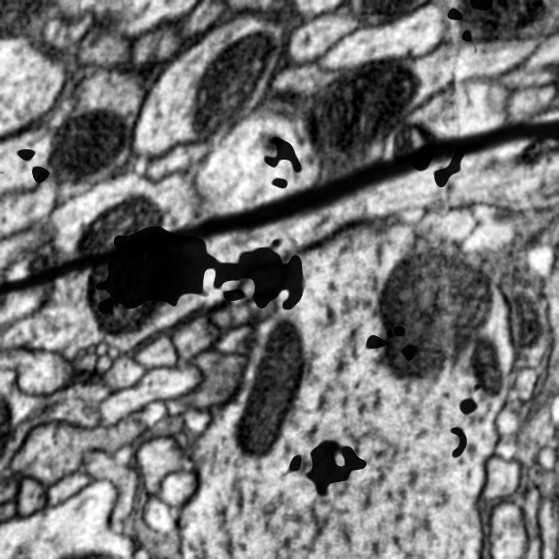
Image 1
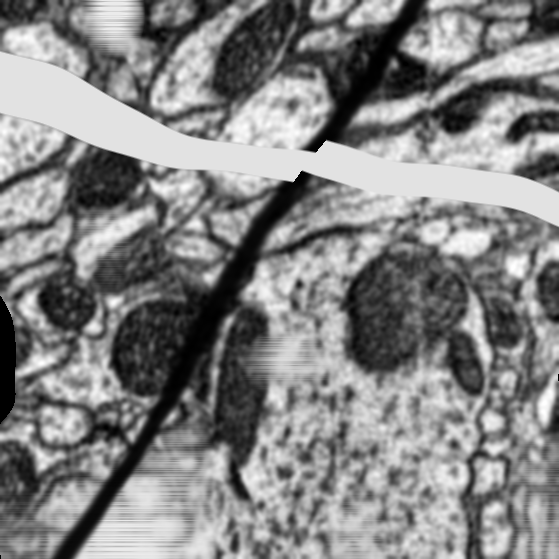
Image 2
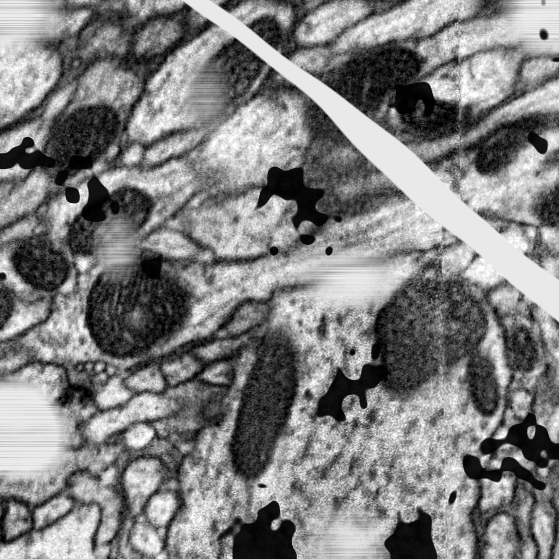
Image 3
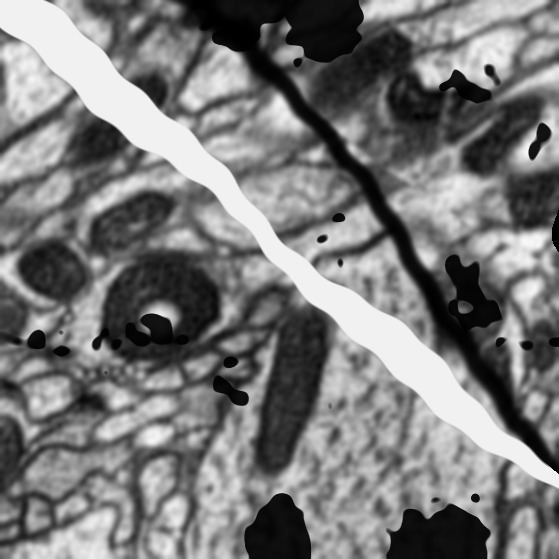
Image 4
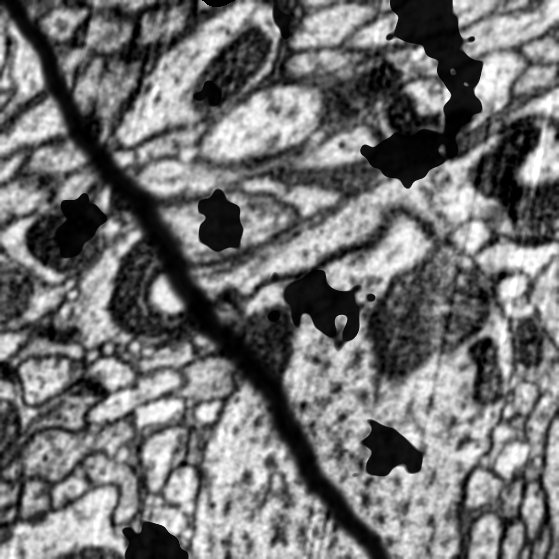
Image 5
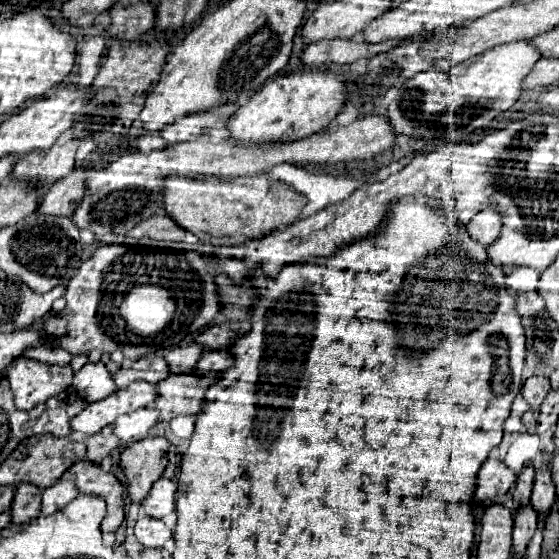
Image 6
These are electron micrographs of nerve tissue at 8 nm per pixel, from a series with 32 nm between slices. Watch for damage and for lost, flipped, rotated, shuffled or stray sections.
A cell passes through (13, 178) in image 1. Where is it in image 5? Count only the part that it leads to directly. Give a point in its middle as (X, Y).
(51, 121)

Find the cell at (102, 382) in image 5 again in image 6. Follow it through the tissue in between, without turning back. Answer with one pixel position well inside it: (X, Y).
(94, 383)

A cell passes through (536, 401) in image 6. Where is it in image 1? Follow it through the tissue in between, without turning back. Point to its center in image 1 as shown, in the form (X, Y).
(525, 382)

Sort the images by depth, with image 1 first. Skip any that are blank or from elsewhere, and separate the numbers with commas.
1, 2, 3, 4, 5, 6

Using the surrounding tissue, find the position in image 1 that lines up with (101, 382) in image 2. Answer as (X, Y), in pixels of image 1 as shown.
(77, 325)

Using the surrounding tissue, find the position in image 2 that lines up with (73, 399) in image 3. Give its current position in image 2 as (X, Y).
(99, 438)

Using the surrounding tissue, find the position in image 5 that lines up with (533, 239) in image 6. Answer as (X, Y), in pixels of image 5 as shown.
(525, 244)

